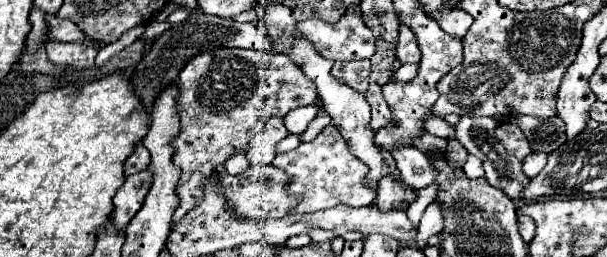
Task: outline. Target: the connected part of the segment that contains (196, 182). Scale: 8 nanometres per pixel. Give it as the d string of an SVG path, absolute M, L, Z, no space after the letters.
M217 49L217 51L205 51L205 53L197 55L195 59L191 59L191 61L183 67L183 71L181 71L181 75L179 75L179 85L177 85L177 89L179 89L179 95L177 95L177 109L179 109L179 117L181 117L181 131L179 131L177 137L173 137L171 147L175 149L175 153L173 153L173 163L181 169L181 177L179 177L179 183L177 183L179 207L177 207L177 211L173 213L173 219L171 219L173 225L171 225L171 227L175 227L175 223L179 223L179 219L183 219L183 215L187 215L191 209L195 209L195 207L203 201L205 185L209 183L211 175L215 173L215 167L223 165L223 163L225 163L231 155L235 155L237 151L243 151L243 149L247 147L249 139L251 139L253 135L257 135L257 133L263 129L263 125L265 125L267 119L271 119L271 117L285 117L291 109L307 107L307 105L315 105L315 103L317 103L315 83L311 83L311 81L303 75L303 71L301 71L295 63L291 63L291 61L287 59L287 55L281 55L281 53L261 53L261 51L255 51L255 49Z

